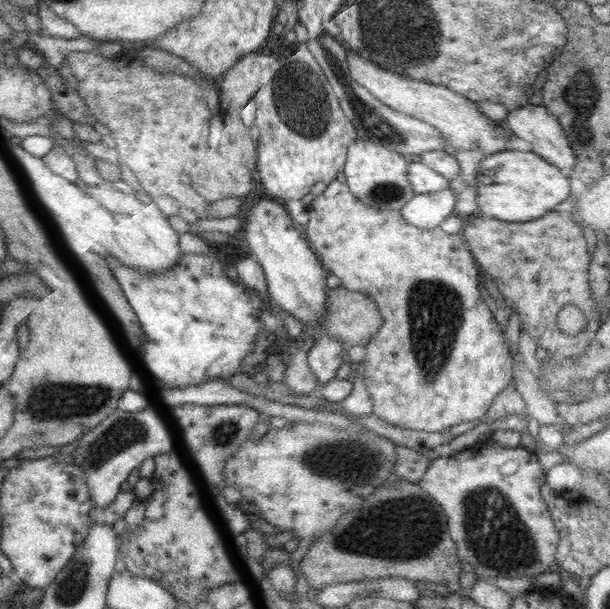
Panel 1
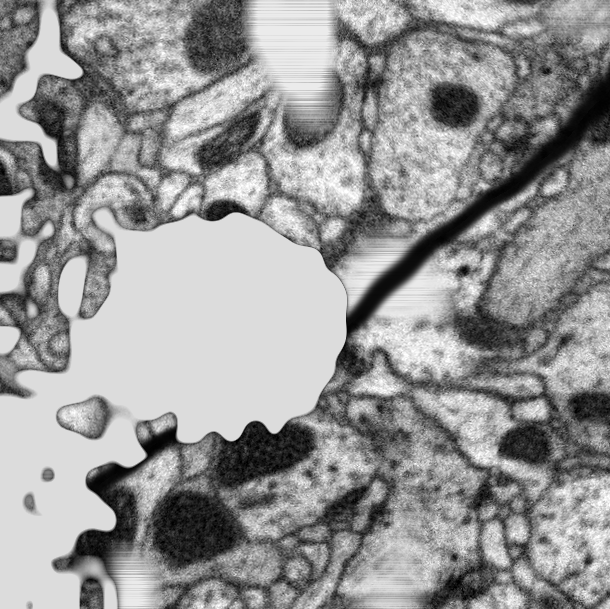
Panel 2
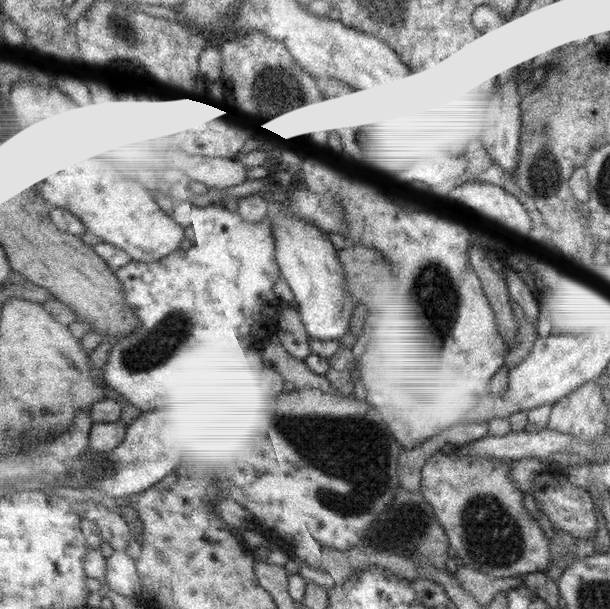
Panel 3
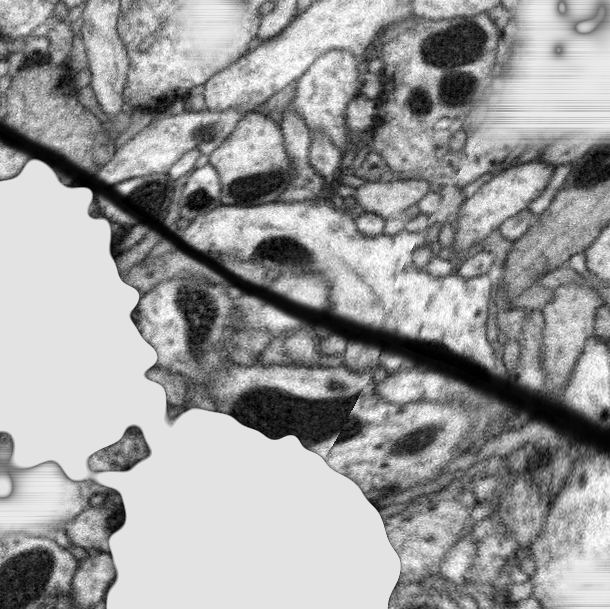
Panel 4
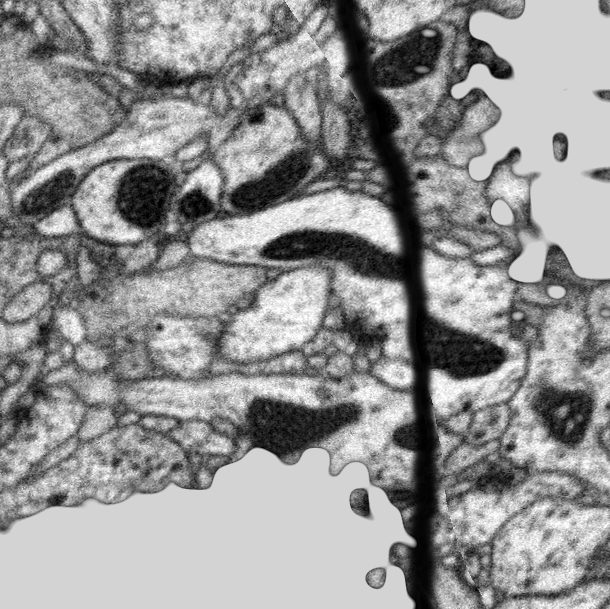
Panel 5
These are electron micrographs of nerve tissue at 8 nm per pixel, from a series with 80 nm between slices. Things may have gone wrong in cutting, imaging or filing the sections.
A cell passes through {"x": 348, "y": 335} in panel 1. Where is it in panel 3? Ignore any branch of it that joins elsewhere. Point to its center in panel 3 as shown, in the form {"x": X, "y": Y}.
{"x": 370, "y": 279}

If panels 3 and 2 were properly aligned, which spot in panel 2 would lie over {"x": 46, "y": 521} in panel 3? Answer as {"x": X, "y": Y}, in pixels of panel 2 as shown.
{"x": 569, "y": 493}

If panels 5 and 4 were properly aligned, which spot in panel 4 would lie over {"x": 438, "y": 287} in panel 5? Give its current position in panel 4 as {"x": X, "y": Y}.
{"x": 435, "y": 314}

